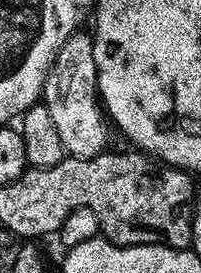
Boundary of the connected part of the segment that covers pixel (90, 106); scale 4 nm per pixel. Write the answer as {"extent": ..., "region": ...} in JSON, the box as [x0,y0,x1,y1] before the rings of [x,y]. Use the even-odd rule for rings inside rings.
{"extent":[41,31,108,160],"region":[[[86,31],[74,32],[61,46],[57,58],[47,75],[43,87],[41,103],[49,110],[53,123],[57,126],[57,135],[61,137],[63,151],[72,160],[92,160],[101,153],[108,151],[107,128],[105,109],[99,99],[99,83],[97,82],[97,62],[93,58],[93,39]]]}

